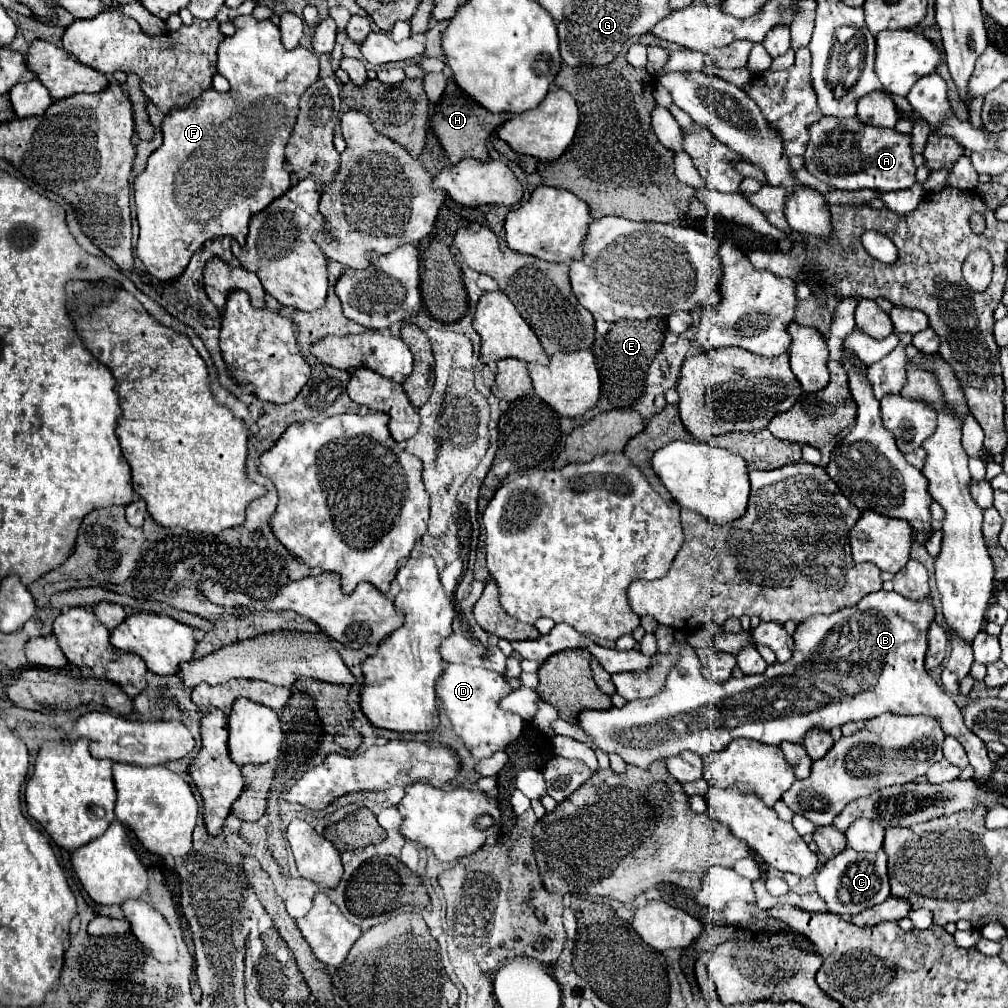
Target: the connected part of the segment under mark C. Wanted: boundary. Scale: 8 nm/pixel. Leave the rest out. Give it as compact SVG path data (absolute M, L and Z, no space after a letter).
M847 847L839 855L825 861L825 865L815 873L815 885L819 897L823 897L831 913L841 917L861 913L877 903L883 903L891 895L887 877L887 855L883 849L879 849L879 853L855 853Z

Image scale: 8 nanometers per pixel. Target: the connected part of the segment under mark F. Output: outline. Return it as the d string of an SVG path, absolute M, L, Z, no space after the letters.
M239 15L235 27L237 31L231 37L225 37L219 45L217 63L217 71L229 81L231 89L227 93L209 89L187 109L173 109L161 127L163 145L151 153L147 169L135 179L139 221L137 255L145 263L147 271L161 281L179 277L191 255L209 239L231 235L239 245L243 245L249 217L265 209L291 187L285 145L299 115L301 93L319 79L319 59L303 45L285 49L279 27L271 21L257 21L253 15Z

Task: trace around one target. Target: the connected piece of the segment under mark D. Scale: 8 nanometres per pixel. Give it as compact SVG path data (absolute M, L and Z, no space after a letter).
M447 665L439 683L437 683L437 697L441 699L441 707L445 709L447 717L453 723L455 733L463 739L465 747L473 753L475 759L491 757L495 751L505 749L509 743L517 741L525 721L499 707L501 699L507 697L513 687L501 673L469 667L469 665Z

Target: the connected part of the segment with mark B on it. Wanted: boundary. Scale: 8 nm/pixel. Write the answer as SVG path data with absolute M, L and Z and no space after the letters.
M875 591L865 595L855 607L839 609L831 615L815 615L797 625L793 633L795 649L787 663L769 665L761 675L743 675L741 679L731 677L723 683L707 681L701 673L701 663L695 649L681 641L679 661L669 671L665 687L651 699L631 701L625 707L611 707L607 711L583 711L579 715L579 725L597 743L597 749L605 753L619 753L627 763L641 769L649 767L657 759L667 759L683 751L697 753L701 757L725 749L733 739L747 737L767 745L781 745L783 741L803 743L805 733L811 727L823 727L831 731L849 721L861 721L879 717L879 713L899 713L899 715L927 715L939 721L945 735L955 737L967 751L969 763L975 767L975 779L987 781L991 773L991 761L987 757L985 743L967 729L963 723L963 713L955 701L943 691L941 685L925 671L925 651L927 651L927 629L935 619L935 607L929 601L907 601L907 597L891 591Z

